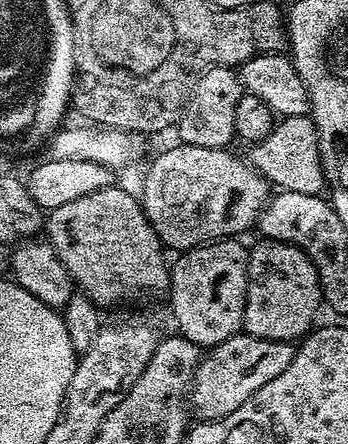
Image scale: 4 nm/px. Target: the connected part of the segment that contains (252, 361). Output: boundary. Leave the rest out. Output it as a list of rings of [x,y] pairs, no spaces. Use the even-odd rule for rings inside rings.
[[[244,333],[227,337],[227,341],[208,348],[197,365],[195,382],[191,387],[192,414],[198,420],[208,421],[227,417],[227,413],[235,413],[235,409],[239,409],[247,397],[259,393],[267,381],[275,381],[275,377],[279,377],[279,373],[291,365],[294,350],[292,342],[271,341]]]

